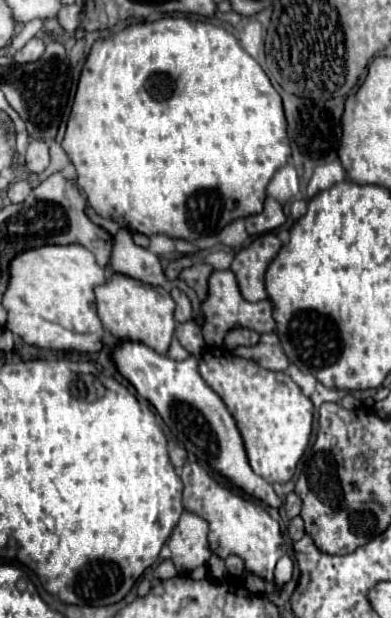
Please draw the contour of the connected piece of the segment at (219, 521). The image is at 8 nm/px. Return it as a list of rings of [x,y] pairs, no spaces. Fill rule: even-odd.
[[[185,463],[183,471],[181,471],[181,481],[185,485],[185,489],[183,489],[185,511],[195,513],[209,523],[211,551],[221,559],[227,559],[229,555],[241,557],[245,561],[247,571],[259,575],[261,579],[271,581],[275,563],[279,561],[279,557],[285,555],[279,523],[273,521],[271,515],[259,503],[245,499],[245,497],[233,493],[231,489],[223,487],[199,463]]]

